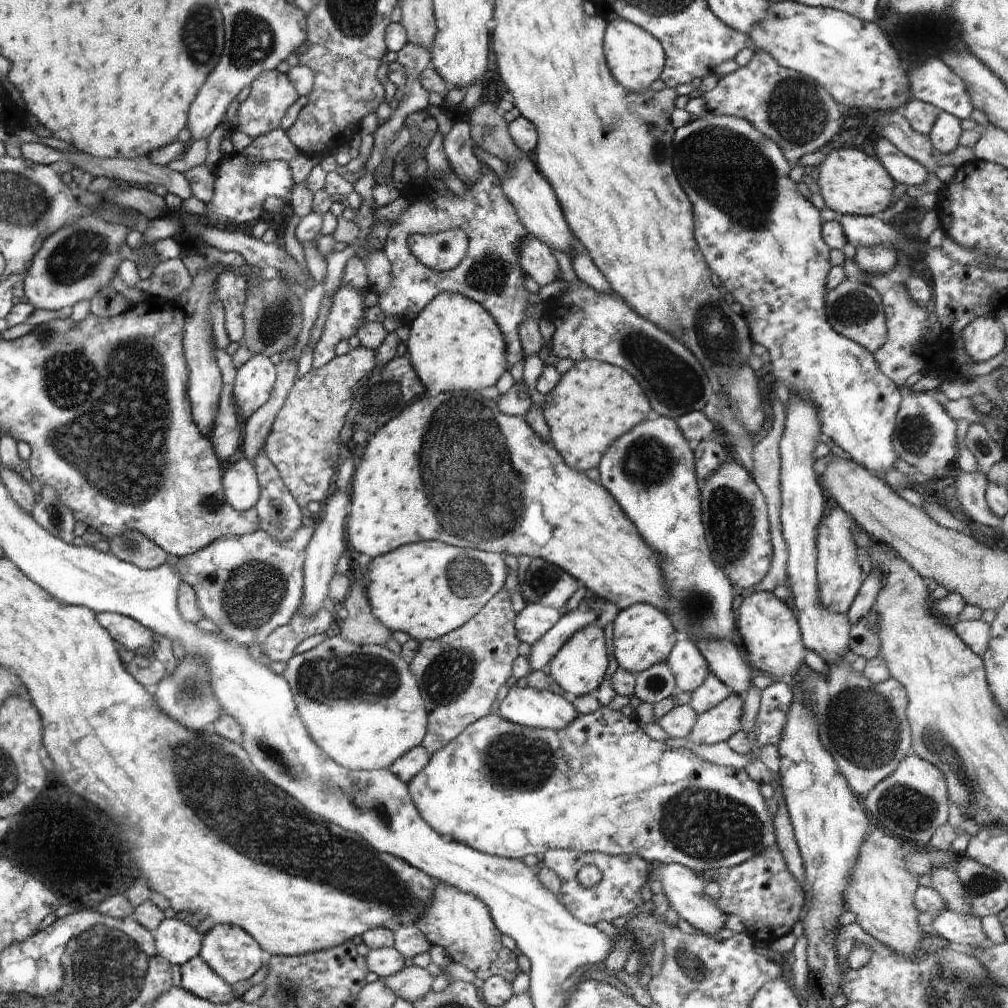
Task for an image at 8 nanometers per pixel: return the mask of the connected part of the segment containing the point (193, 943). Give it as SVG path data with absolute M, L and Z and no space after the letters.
M162 919L154 931L157 950L170 964L185 965L201 953L204 936L180 919Z

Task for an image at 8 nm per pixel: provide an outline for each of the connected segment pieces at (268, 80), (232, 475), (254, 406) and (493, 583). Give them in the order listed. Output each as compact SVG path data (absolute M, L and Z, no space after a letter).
M268 69L256 78L250 88L249 96L239 104L237 130L255 139L270 131L280 129L280 122L282 122L282 117L286 114L286 110L298 98L298 91L294 88L294 84L289 81L286 73L282 73L278 69Z
M242 458L226 469L224 491L226 500L234 510L245 511L256 506L261 487L256 468L248 459Z
M253 355L237 369L234 381L234 394L242 416L247 420L272 396L272 386L277 368L266 355Z
M420 541L371 559L363 568L361 584L372 614L389 631L406 632L412 639L422 642L442 638L476 616L504 586L509 570L501 554L494 551L455 547L440 541Z

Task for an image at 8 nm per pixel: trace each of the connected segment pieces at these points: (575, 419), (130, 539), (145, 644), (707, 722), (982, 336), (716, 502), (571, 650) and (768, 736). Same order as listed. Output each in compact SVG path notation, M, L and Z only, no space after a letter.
M584 358L560 377L542 408L552 444L570 468L583 473L599 465L601 456L617 438L653 415L649 398L631 374L619 366Z
M126 529L121 535L111 536L107 541L110 553L122 561L133 563L134 566L142 569L155 569L168 560L167 552L164 552L151 538L136 529Z
M97 613L96 619L120 648L145 655L153 643L152 632L133 618L118 613Z
M731 693L719 705L699 714L688 740L713 745L727 741L740 728L745 695Z
M986 315L972 319L963 330L963 347L972 362L984 362L1006 347L1006 335L999 320Z
M724 463L700 482L701 519L706 544L714 564L738 588L752 588L770 568L773 546L770 540L767 504L760 488L743 465Z
M590 623L580 627L556 653L548 664L547 671L553 682L559 684L568 698L593 694L607 678L608 654L604 640L604 628Z
M776 681L774 685L762 689L761 705L753 725L755 740L761 746L777 745L792 699L793 692L787 681Z

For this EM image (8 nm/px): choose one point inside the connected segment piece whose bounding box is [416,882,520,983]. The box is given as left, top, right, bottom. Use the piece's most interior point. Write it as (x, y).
(460, 922)

